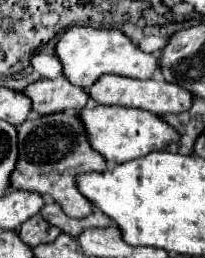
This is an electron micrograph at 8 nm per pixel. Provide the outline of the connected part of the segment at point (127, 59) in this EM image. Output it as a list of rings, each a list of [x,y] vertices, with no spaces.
[[[92,27],[66,29],[56,45],[56,53],[60,57],[60,63],[64,67],[64,75],[68,77],[68,81],[84,89],[90,89],[90,85],[94,85],[94,81],[98,81],[98,77],[106,73],[134,79],[136,73],[130,73],[130,71],[144,71],[144,73],[138,73],[140,79],[150,79],[158,71],[158,57],[154,53],[144,53],[120,29],[92,29]]]

